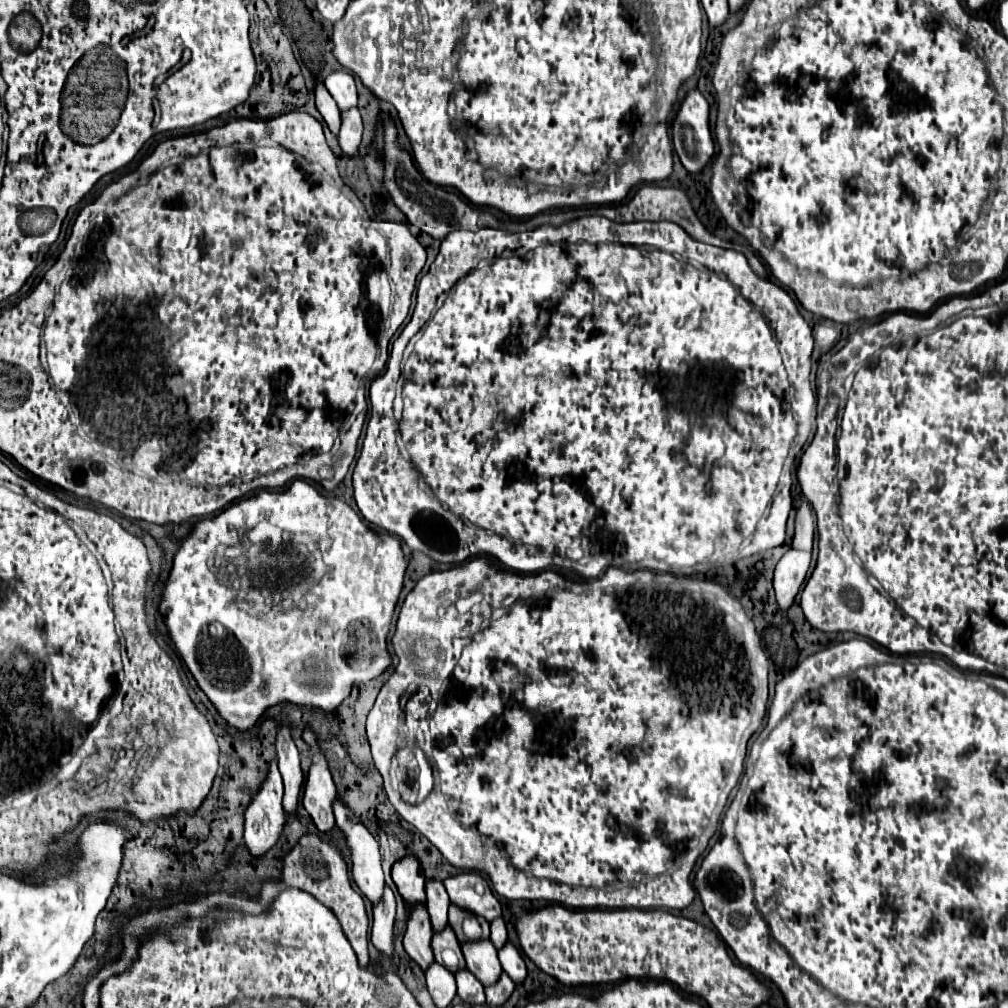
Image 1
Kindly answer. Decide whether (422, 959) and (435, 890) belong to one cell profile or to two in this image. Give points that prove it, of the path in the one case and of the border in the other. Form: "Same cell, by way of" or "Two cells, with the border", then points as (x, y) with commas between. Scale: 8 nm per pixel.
Two cells, with the border (424, 903), (426, 905), (427, 911), (429, 912), (429, 917), (434, 932)

